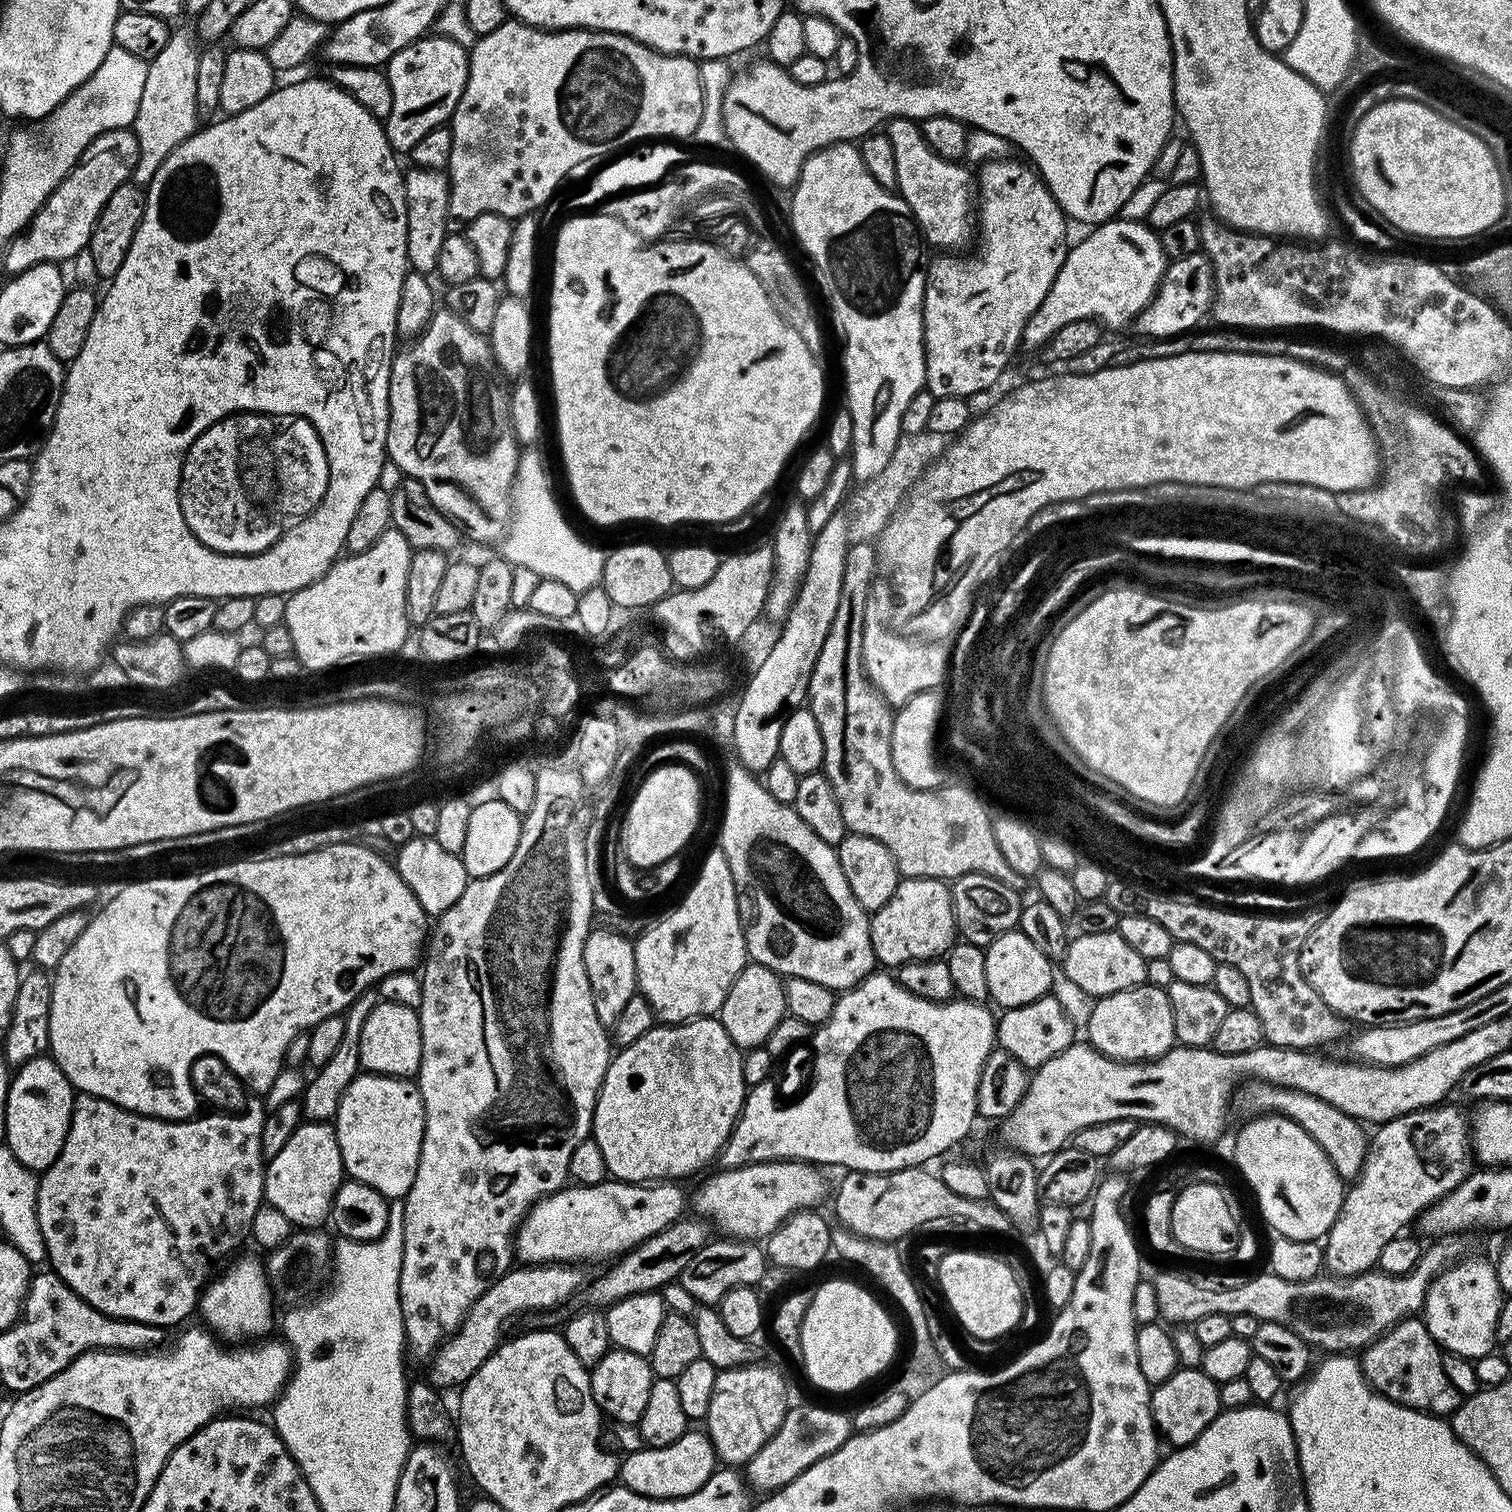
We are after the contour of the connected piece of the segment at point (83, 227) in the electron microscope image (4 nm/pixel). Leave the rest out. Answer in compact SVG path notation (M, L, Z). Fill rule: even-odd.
M119 128L102 133L78 158L78 162L66 174L66 178L46 198L46 202L34 214L34 218L29 222L28 227L20 235L15 236L11 244L8 245L4 256L4 268L8 274L17 274L30 270L31 267L38 266L39 263L52 263L63 265L63 260L72 260L76 255L83 253L91 240L95 224L99 215L102 214L103 207L109 201L111 194L117 190L118 186L131 181L135 164L139 160L138 138L132 128Z

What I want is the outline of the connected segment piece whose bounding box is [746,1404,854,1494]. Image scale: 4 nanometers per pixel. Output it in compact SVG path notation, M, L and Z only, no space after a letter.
M800 1404L797 1408L796 1405L789 1407L782 1426L778 1426L778 1430L765 1442L762 1450L758 1450L758 1454L754 1454L748 1461L747 1483L755 1491L757 1488L758 1491L764 1492L760 1494L771 1494L777 1488L784 1488L790 1482L794 1482L794 1478L798 1478L802 1470L810 1470L814 1462L838 1450L838 1446L845 1444L853 1432L853 1421L848 1412L847 1414L835 1412L832 1408L819 1408L816 1404Z

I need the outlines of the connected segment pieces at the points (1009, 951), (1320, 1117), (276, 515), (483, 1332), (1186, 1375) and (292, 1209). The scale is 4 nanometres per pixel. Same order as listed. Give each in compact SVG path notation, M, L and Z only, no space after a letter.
M1019 930L1003 932L993 944L987 945L986 986L991 1003L1000 1004L1001 1009L1026 1006L1026 1002L1034 1002L1038 998L1049 995L1052 991L1053 971L1053 961L1048 960L1046 954L1042 954L1042 950L1038 950L1038 946L1034 946L1034 942L1030 942L1030 938L1026 938L1026 934L1022 934Z
M1252 1082L1245 1088L1248 1089L1244 1093L1241 1091L1234 1100L1235 1107L1240 1107L1245 1112L1245 1117L1275 1114L1290 1118L1298 1126L1302 1126L1302 1130L1306 1130L1306 1134L1310 1134L1310 1138L1314 1138L1314 1142L1318 1142L1318 1146L1322 1146L1326 1158L1330 1158L1341 1181L1351 1182L1360 1175L1370 1143L1366 1132L1364 1136L1363 1130L1360 1129L1363 1128L1361 1121L1330 1106L1330 1102L1322 1102L1322 1098L1314 1098L1310 1094L1298 1090L1279 1088L1263 1082Z
M222 418L214 428L206 432L206 436L192 450L186 464L186 480L184 480L184 510L188 522L196 530L196 534L206 542L206 550L212 556L226 558L260 558L274 552L276 546L286 540L290 534L290 516L284 518L284 510L288 510L288 502L272 502L266 496L256 496L256 484L250 482L248 472L239 472L239 468L248 468L250 458L260 454L274 437L264 430L248 430L246 424L262 424L262 420L275 418Z
M533 1264L516 1266L488 1287L484 1293L470 1306L466 1318L461 1322L459 1330L436 1350L430 1361L432 1367L431 1383L437 1389L459 1389L487 1360L496 1353L505 1335L504 1327L508 1320L515 1321L525 1312L546 1311L567 1305L571 1296L585 1287L586 1277L575 1264Z
M1177 1367L1176 1372L1164 1384L1152 1388L1152 1421L1156 1423L1159 1435L1164 1436L1176 1448L1184 1448L1222 1411L1220 1387L1204 1372L1203 1367Z
M305 1122L298 1126L298 1130L294 1130L294 1134L290 1134L290 1142L286 1142L286 1146L282 1146L282 1150L278 1150L278 1154L267 1161L264 1170L264 1200L274 1206L274 1210L282 1210L282 1214L286 1214L286 1218L290 1218L297 1229L320 1228L323 1220L325 1223L329 1219L332 1199L345 1179L335 1127L328 1122Z

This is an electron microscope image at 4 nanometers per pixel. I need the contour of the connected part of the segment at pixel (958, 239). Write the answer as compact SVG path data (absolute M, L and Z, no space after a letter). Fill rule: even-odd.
M898 116L895 120L889 120L886 124L886 135L890 138L890 146L894 146L894 166L896 167L896 188L898 189L898 194L902 199L908 204L908 208L912 211L912 218L916 221L916 227L922 233L923 239L927 241L929 245L932 244L936 248L960 248L968 239L973 239L974 236L974 176L967 172L963 168L963 163L947 160L938 155L937 152L932 149L926 140L922 138L920 133L920 126L917 121L907 120L904 116Z

